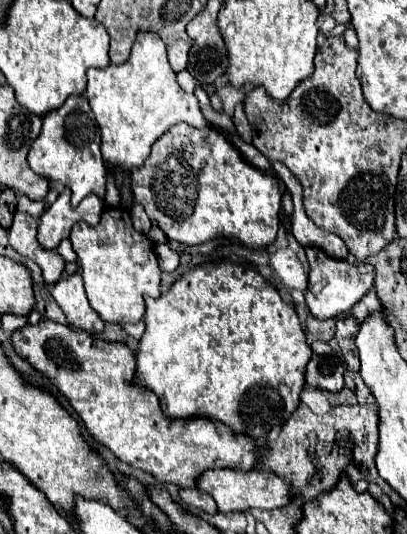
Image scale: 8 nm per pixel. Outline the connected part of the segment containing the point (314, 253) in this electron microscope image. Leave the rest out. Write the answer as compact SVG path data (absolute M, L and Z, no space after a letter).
M306 247L306 257L310 263L306 305L316 319L332 319L346 313L374 285L374 267L370 263L352 265L346 259L334 259L316 247Z

